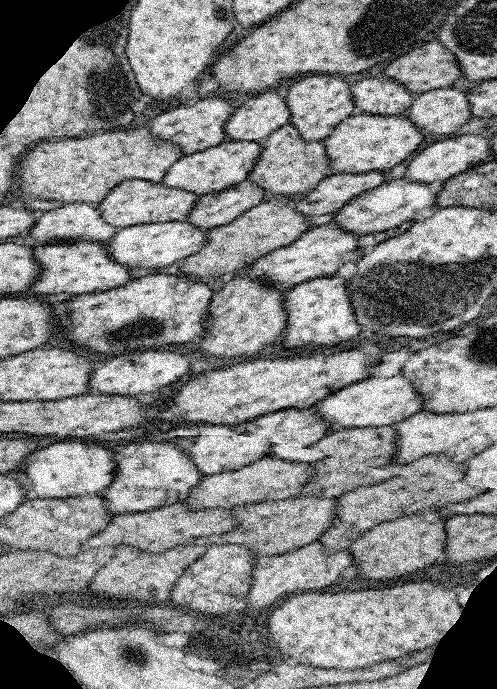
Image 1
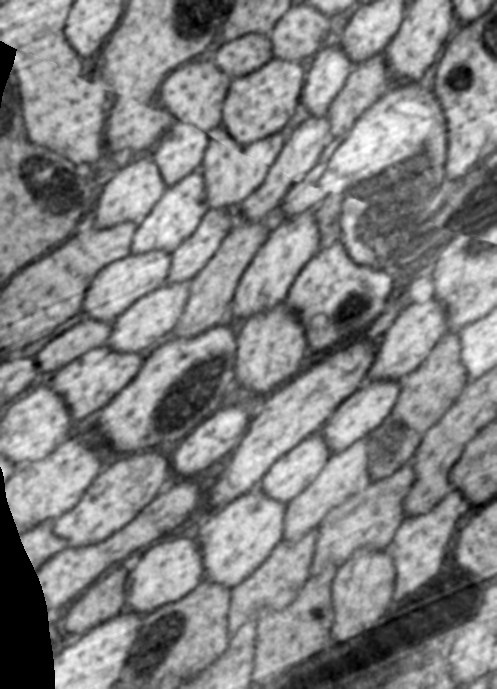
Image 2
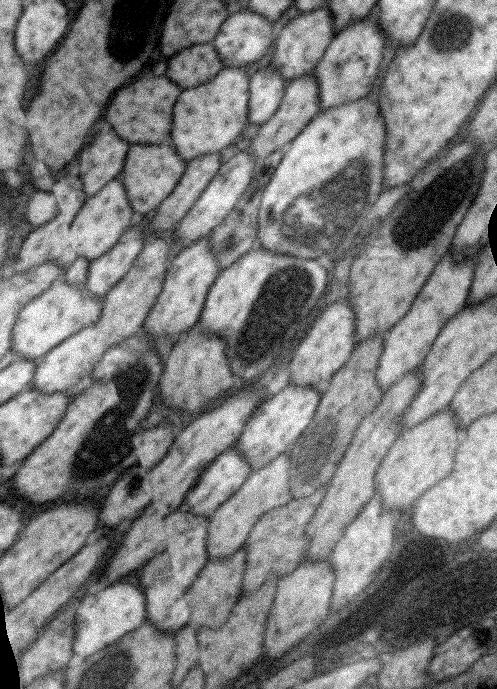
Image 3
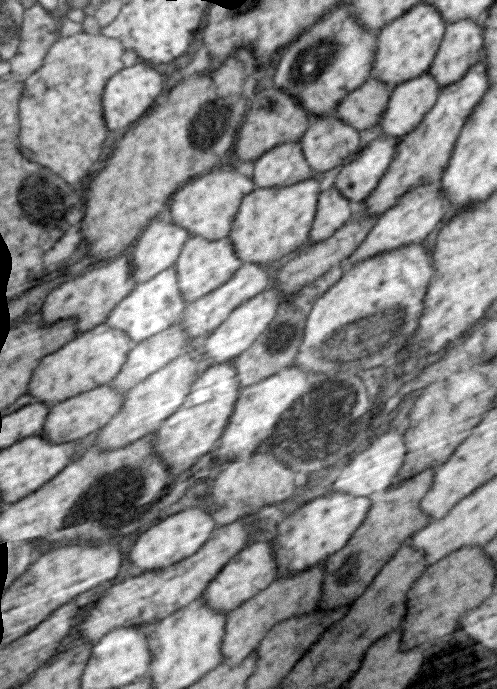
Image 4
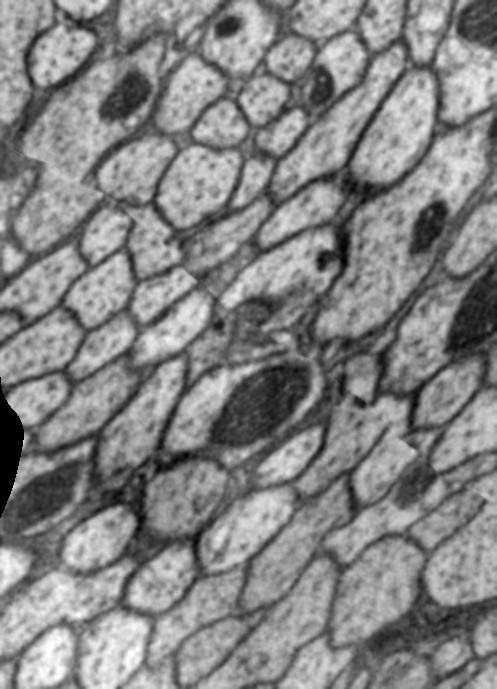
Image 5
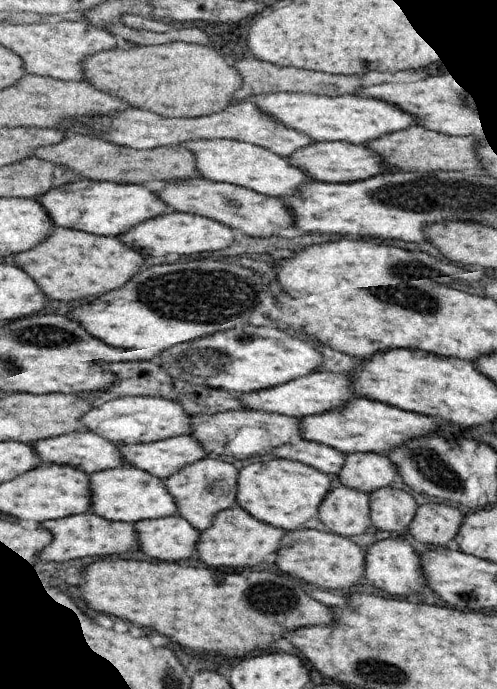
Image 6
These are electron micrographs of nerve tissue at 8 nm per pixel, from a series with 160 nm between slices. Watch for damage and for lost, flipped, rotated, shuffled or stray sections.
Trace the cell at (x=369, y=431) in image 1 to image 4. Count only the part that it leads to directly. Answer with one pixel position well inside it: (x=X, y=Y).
(x=393, y=519)

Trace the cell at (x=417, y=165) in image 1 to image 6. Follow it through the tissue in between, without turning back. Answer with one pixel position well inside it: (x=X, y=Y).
(x=324, y=459)

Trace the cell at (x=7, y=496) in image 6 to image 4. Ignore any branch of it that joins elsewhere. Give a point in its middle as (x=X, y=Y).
(x=92, y=360)

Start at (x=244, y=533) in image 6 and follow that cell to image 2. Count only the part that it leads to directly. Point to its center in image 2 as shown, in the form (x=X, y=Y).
(x=194, y=96)

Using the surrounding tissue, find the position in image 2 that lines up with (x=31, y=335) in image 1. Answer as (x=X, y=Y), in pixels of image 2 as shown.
(x=116, y=438)

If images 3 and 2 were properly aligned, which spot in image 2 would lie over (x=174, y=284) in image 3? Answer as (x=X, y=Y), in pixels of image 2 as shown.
(x=237, y=300)

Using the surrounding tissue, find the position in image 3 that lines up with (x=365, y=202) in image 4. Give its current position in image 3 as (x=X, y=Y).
(x=283, y=103)

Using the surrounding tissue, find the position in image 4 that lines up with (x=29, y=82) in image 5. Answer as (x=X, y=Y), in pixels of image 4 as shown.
(x=88, y=131)

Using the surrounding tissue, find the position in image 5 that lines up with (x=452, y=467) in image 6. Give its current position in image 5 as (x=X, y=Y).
(x=328, y=104)

